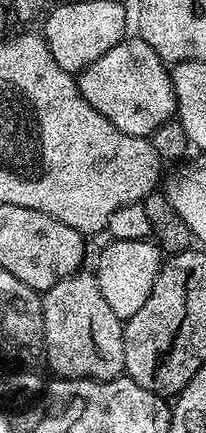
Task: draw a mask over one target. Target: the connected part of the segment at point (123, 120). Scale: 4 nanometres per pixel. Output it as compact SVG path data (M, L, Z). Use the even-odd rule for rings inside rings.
M139 37L122 39L119 45L115 45L115 49L107 49L107 53L99 57L99 61L87 65L84 71L80 72L77 87L87 101L87 105L91 105L91 109L103 113L103 117L107 117L107 121L111 121L115 129L123 129L123 133L128 135L152 136L153 131L159 129L159 125L174 118L177 113L170 68L161 60L159 53L155 53L155 49L151 49L151 45L147 45Z

